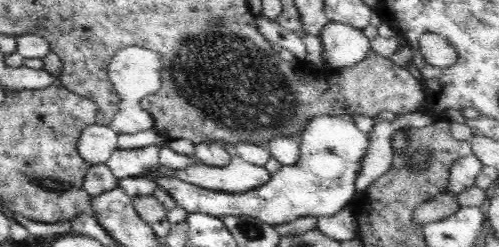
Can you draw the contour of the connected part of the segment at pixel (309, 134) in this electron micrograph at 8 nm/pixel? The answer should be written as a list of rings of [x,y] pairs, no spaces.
[[[317,116],[309,120],[309,126],[299,140],[301,152],[295,164],[285,166],[271,154],[267,162],[271,179],[267,184],[245,193],[210,191],[163,174],[159,158],[160,144],[157,143],[135,149],[117,148],[105,163],[118,179],[143,176],[155,180],[159,187],[152,192],[153,198],[167,210],[179,205],[188,214],[209,214],[221,219],[229,216],[249,216],[270,225],[287,224],[306,217],[319,220],[321,217],[339,215],[355,201],[355,182],[363,170],[363,160],[371,146],[371,135],[357,127],[353,120],[336,116]]]

